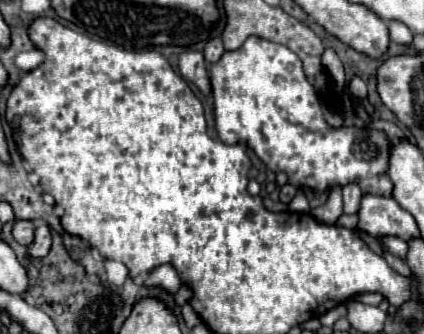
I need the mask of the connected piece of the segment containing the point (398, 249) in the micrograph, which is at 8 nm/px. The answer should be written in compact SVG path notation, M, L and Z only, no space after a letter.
M382 236L380 240L378 240L378 244L380 246L384 246L390 254L394 254L394 256L398 256L398 258L406 258L406 252L408 252L408 242L406 240L402 240L402 238L398 238L398 236Z

